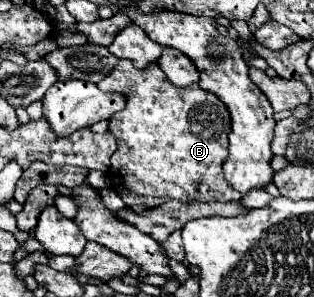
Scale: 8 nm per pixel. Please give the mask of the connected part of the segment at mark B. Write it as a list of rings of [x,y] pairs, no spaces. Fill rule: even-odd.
[[[119,61],[119,65],[99,83],[103,91],[121,93],[127,99],[127,107],[109,119],[109,133],[117,139],[117,151],[111,155],[109,187],[123,199],[123,203],[141,213],[169,199],[183,203],[193,201],[239,201],[241,195],[225,181],[223,161],[227,157],[227,135],[231,129],[231,117],[227,107],[211,93],[203,91],[197,83],[189,87],[175,87],[157,65],[143,71],[135,69],[131,61]]]

